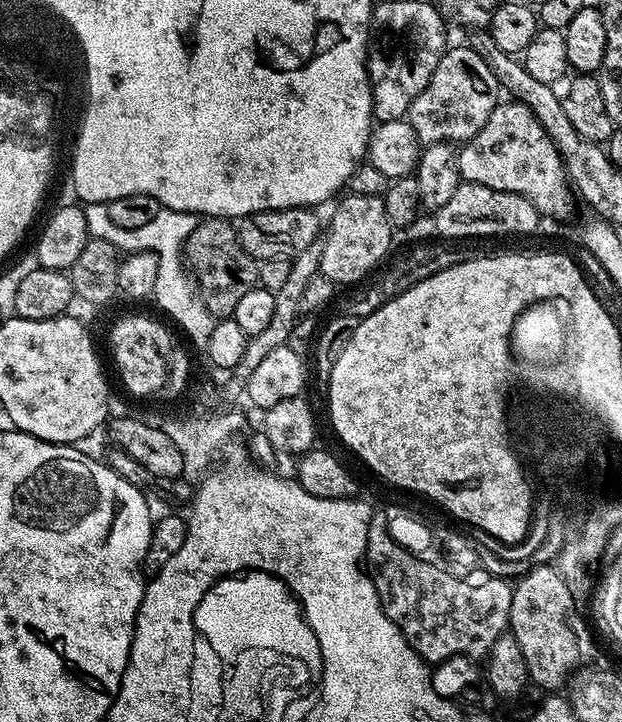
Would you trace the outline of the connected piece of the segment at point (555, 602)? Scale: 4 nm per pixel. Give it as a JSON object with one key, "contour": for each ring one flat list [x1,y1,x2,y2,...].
{"contour":[[537,563,515,581,508,627,510,635,518,638,518,646,525,655,529,681,533,685,538,684,548,692,558,690,591,658,594,652,592,632,580,617,580,612,569,587,551,563]]}

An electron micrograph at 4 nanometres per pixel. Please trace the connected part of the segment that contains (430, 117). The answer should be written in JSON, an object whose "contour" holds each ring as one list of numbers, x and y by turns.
{"contour":[[449,47,438,62,426,90,414,98,406,119,421,145,448,142,456,146,474,138,474,134,486,126,486,118,490,118,501,96,499,82,474,49]]}

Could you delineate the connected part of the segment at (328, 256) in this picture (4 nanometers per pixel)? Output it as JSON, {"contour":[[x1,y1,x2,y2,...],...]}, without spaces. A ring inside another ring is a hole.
{"contour":[[348,194,345,197,345,200,333,210,332,217,326,220,326,231,322,236,319,275,327,278,333,285,355,286,373,268,383,264,389,253,393,251,394,229,386,218,383,196]]}

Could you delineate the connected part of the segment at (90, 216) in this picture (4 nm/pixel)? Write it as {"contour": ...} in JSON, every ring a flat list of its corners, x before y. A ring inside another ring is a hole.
{"contour":[[84,204,86,226,89,237,93,240,105,240,120,249,121,253,153,252,158,258,158,282,154,293,155,299,185,300,194,306,200,304,200,294,196,281,192,279,182,255,184,240,190,238,194,226,198,223,197,217,191,212,175,212,165,208,158,213,147,226,138,226,138,230,126,230,110,218,107,204]]}

